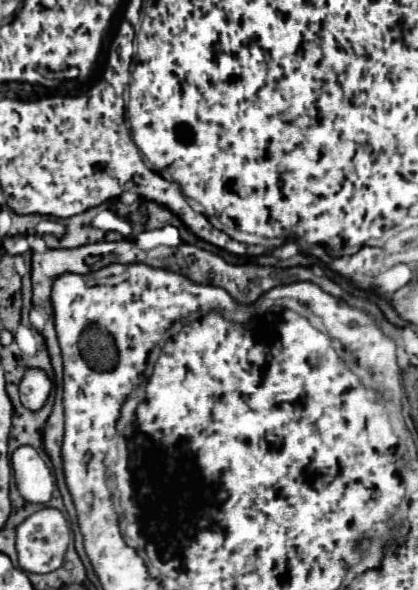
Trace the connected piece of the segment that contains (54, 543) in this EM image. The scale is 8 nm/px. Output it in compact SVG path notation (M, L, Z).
M42 509L16 527L18 565L28 573L50 573L64 561L71 542L71 529L65 515L58 509Z

